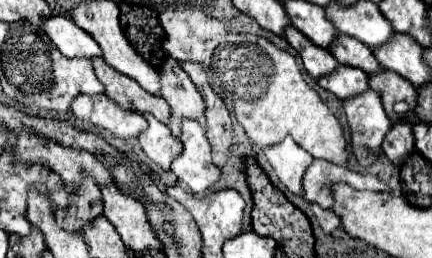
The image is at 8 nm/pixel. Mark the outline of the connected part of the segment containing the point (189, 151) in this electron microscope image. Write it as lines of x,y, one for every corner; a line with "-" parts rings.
184,119
180,141
184,149
172,161
172,171
192,193
202,193
220,177
220,169
210,157
210,143
204,135
204,127
194,119

